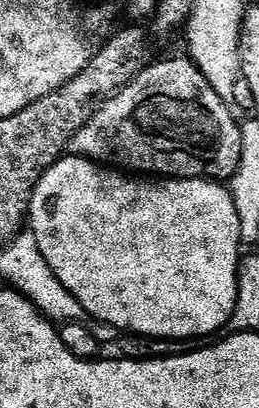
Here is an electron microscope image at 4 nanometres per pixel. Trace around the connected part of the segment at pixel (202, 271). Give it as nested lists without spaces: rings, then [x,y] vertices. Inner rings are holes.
[[[63,156],[50,167],[50,178],[41,178],[30,195],[28,207],[28,230],[35,234],[36,248],[47,255],[48,268],[62,274],[60,284],[76,296],[87,315],[91,314],[98,322],[107,322],[118,330],[131,330],[134,334],[143,334],[146,338],[206,338],[214,334],[235,312],[238,302],[239,268],[234,265],[234,234],[242,234],[240,226],[234,226],[234,206],[231,191],[225,185],[214,180],[206,180],[203,186],[170,186],[170,190],[150,190],[150,180],[133,182],[125,173],[113,174],[110,170],[101,170],[97,161],[89,157],[70,158]]]

